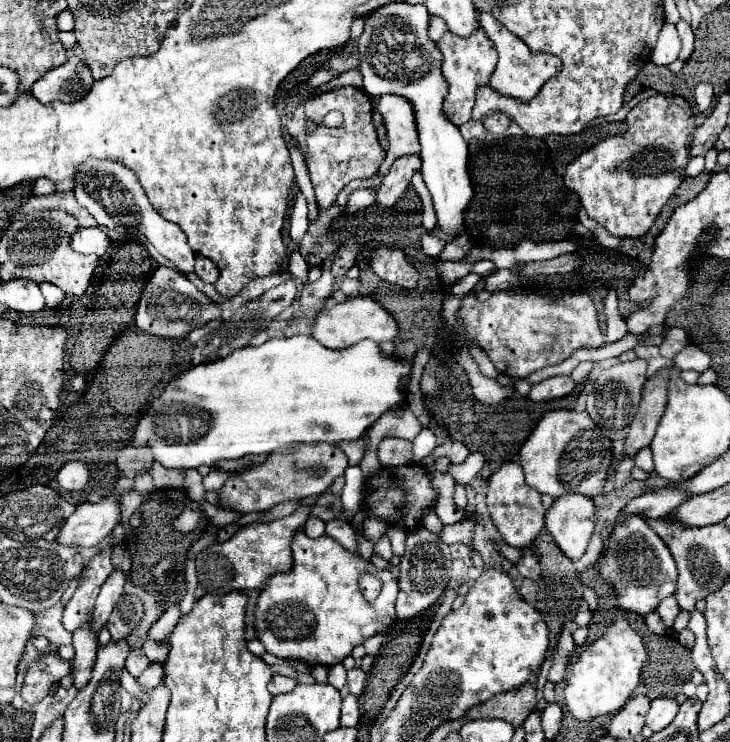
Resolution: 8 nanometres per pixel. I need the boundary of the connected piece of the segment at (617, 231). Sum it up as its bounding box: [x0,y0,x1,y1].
[563,94,695,238]

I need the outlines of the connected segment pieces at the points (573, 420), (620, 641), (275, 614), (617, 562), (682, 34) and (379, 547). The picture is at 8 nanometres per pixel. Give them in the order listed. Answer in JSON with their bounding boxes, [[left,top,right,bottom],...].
[[519,410,611,498],[564,626,647,720],[255,530,399,666],[597,516,677,624],[675,20,693,62],[375,534,393,560]]

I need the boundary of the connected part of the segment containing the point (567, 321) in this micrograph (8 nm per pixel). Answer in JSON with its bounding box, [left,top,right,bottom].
[459,290,627,378]

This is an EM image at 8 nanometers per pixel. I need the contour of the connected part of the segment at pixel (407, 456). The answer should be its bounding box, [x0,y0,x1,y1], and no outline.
[379,438,413,466]

